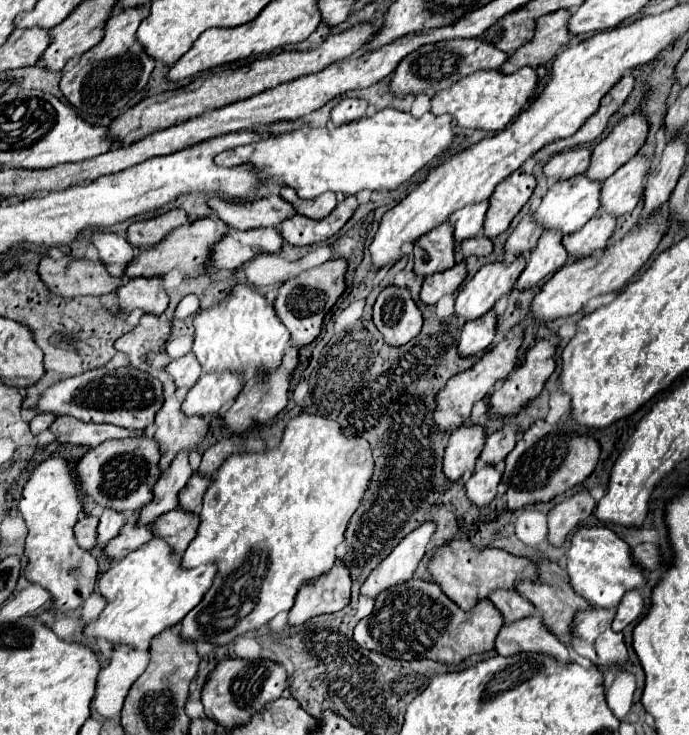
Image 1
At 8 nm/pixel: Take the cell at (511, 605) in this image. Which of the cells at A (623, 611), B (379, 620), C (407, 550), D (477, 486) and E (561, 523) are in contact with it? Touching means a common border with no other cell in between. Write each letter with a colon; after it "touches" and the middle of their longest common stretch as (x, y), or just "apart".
A: apart
B: touches (498, 610)
C: apart
D: apart
E: apart

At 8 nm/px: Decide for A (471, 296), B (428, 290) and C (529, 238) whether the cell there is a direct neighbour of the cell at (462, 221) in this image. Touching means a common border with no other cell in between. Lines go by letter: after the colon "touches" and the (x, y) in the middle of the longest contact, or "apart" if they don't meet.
A: apart
B: apart
C: apart

